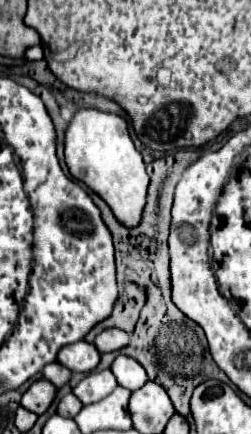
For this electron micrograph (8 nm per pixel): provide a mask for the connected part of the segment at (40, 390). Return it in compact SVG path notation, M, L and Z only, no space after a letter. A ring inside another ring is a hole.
M37 379L31 383L31 387L23 393L21 397L21 405L37 415L45 413L47 407L51 405L53 397L57 393L57 387L53 383L49 383L47 379Z

